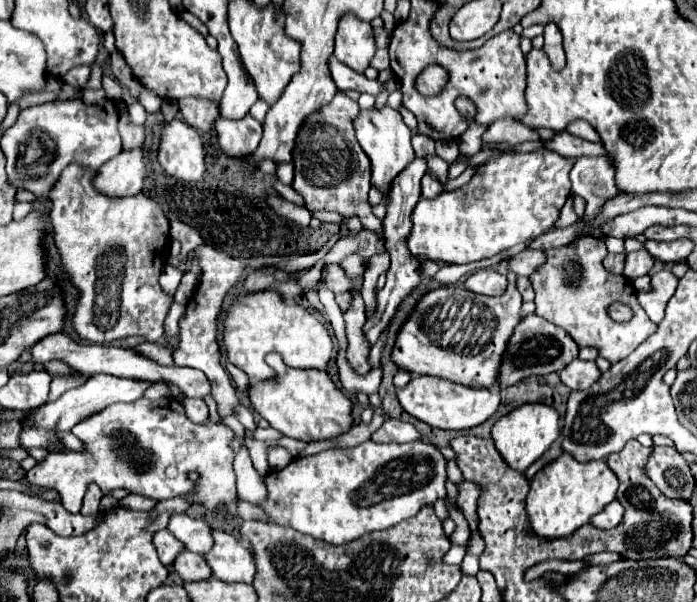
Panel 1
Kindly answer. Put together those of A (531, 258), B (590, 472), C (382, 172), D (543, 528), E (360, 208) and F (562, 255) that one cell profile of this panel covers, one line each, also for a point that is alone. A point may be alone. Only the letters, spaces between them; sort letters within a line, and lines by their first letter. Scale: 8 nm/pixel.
A
B D
C
E
F

